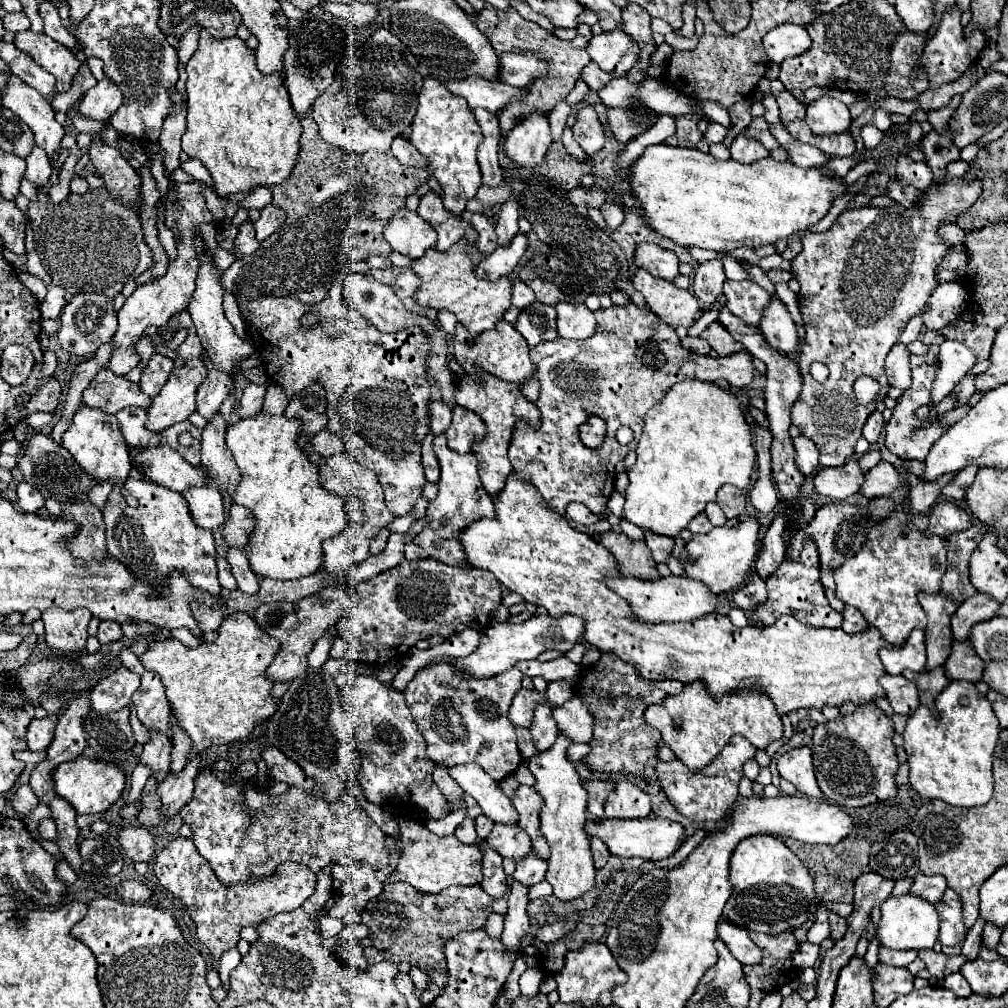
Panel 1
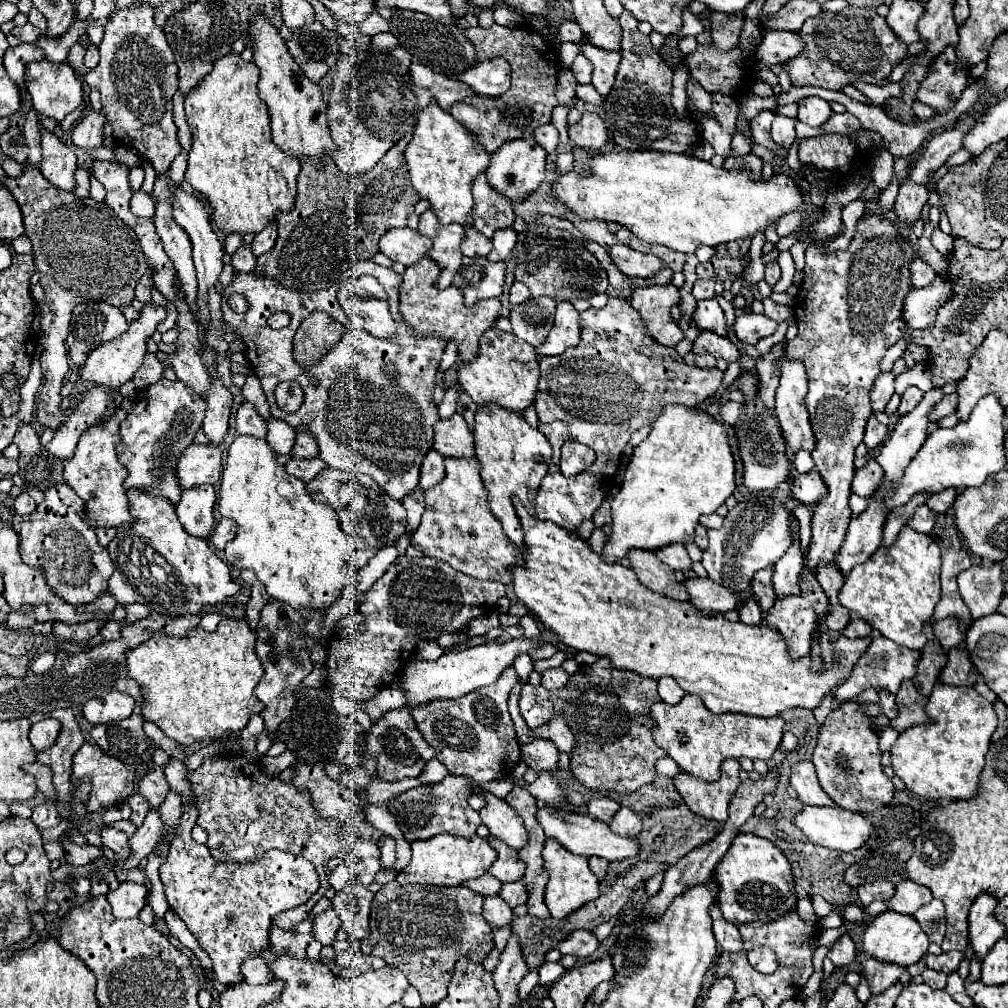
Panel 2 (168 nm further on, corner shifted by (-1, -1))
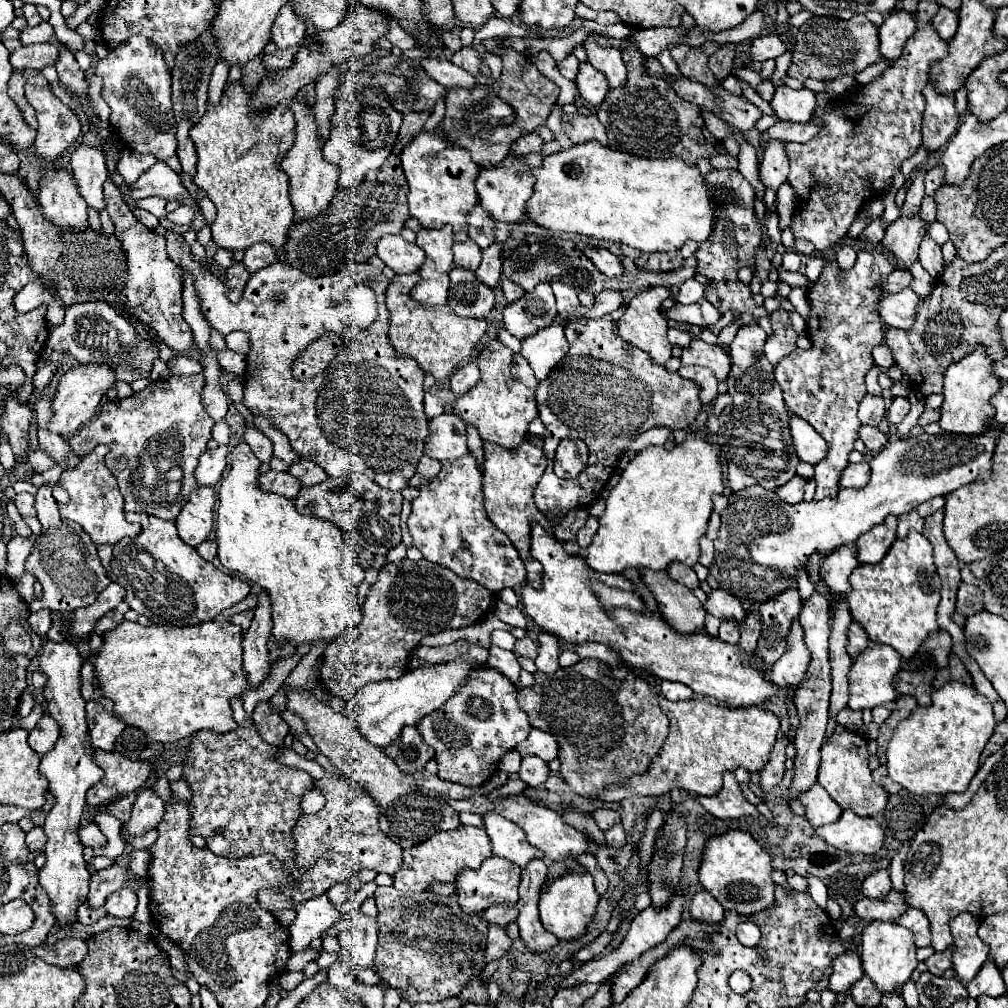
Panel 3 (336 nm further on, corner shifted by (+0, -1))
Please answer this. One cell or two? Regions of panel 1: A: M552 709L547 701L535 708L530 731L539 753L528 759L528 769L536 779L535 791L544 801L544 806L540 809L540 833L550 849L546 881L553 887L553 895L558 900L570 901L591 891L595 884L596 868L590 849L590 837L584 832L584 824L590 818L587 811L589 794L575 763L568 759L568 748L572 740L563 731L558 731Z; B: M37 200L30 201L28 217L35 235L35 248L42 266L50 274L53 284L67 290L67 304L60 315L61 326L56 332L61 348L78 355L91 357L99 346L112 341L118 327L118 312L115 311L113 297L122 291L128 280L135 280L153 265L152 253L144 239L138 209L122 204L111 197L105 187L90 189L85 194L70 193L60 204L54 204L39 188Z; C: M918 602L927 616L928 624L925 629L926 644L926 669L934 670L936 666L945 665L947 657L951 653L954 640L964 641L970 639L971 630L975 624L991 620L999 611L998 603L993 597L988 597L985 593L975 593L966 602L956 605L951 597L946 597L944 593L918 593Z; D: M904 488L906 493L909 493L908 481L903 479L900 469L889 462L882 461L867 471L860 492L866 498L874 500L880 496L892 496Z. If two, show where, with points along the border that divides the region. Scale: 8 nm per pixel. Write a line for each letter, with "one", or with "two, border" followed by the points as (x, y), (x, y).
A: two, border (558, 731), (550, 747), (543, 749), (539, 753)
B: two, border (112, 298), (96, 291), (79, 291), (68, 303)
C: two, border (958, 605), (952, 614), (949, 627), (954, 639)
D: one

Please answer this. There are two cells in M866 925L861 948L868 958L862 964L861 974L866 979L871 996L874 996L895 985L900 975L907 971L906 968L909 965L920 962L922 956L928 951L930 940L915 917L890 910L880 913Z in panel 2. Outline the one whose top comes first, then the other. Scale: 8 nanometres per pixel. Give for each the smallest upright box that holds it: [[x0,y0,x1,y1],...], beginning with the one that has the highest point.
[[861,910,930,968],[861,957,907,996]]

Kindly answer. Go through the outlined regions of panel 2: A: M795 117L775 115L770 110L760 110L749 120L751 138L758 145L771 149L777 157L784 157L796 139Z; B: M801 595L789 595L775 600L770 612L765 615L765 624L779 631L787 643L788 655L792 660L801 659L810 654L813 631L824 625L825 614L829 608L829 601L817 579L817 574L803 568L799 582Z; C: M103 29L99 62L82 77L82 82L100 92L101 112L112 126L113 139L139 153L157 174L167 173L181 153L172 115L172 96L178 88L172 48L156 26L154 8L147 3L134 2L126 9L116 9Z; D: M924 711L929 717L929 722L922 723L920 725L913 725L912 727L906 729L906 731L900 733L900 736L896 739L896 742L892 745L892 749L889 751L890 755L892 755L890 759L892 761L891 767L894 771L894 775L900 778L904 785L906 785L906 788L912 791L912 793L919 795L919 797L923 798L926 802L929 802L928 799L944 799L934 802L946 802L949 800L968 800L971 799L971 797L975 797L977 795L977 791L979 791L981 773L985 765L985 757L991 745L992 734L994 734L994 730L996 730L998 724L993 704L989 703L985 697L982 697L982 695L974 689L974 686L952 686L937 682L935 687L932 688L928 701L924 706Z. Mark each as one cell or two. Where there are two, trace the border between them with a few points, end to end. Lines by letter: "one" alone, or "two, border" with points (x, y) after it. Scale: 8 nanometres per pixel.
A: two, border (775, 115), (770, 123), (769, 135), (785, 153)
B: one
C: one
D: one

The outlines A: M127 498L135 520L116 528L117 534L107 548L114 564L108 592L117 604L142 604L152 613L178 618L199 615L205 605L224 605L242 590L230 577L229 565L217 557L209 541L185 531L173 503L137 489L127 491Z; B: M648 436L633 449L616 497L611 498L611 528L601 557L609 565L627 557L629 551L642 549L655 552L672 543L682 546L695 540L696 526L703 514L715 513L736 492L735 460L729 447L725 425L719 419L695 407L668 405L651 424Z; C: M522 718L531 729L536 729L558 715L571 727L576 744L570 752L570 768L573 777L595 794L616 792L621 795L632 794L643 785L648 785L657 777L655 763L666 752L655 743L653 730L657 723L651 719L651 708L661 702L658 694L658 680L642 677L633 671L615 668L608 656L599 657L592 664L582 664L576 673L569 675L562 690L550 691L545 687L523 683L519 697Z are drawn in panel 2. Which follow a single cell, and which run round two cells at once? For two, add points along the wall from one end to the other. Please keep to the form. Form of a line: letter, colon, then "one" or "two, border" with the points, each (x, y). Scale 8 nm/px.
A: one
B: one
C: one

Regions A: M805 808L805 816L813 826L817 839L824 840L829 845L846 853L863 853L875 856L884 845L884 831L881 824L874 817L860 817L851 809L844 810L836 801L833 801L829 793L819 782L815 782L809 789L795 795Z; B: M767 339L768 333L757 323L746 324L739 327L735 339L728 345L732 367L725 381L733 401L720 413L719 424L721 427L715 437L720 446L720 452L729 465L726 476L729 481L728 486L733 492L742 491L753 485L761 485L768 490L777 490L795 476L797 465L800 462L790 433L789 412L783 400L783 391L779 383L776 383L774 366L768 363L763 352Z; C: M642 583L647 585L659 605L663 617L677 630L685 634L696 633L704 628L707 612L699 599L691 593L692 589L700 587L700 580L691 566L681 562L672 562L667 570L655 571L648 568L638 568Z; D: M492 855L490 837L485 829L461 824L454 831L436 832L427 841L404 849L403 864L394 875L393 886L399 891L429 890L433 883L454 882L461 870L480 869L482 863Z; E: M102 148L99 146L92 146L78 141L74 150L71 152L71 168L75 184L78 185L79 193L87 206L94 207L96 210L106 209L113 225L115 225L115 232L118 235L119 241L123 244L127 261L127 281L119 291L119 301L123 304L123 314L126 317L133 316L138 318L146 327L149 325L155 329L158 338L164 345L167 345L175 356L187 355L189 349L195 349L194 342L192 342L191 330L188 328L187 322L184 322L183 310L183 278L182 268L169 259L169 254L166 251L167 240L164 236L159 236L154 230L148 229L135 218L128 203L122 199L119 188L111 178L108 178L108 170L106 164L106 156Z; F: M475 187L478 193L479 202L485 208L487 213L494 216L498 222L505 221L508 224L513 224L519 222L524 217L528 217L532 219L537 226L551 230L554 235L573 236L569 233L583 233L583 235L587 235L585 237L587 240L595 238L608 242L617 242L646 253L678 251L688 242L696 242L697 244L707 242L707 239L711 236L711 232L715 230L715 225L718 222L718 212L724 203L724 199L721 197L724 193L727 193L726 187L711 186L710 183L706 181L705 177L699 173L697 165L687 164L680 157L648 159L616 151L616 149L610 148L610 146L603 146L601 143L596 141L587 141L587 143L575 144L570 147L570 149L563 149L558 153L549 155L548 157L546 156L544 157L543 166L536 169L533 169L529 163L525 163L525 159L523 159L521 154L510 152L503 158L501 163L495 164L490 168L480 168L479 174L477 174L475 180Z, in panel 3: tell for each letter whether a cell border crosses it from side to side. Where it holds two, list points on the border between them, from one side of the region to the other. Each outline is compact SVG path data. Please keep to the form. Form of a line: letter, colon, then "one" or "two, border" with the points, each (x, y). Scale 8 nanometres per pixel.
A: two, border (844, 810), (832, 822), (820, 824), (814, 828)
B: one
C: two, border (667, 570), (672, 579), (681, 582), (690, 590)
D: one
E: two, border (108, 178), (102, 185), (105, 207)
F: two, border (532, 168), (531, 174), (534, 180), (532, 195), (525, 206), (527, 216)

